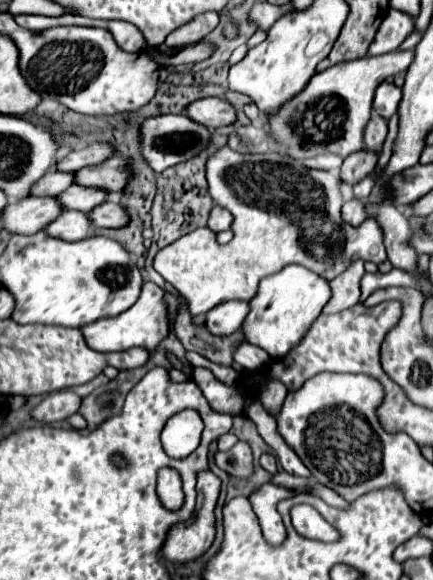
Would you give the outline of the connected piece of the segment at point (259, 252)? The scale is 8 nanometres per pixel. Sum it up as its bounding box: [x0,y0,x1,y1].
[154,146,386,316]

